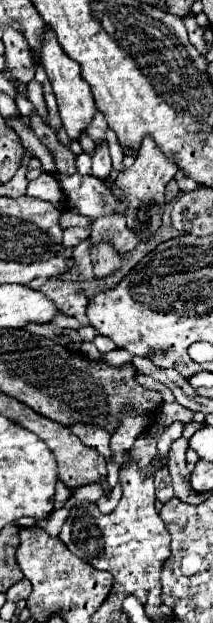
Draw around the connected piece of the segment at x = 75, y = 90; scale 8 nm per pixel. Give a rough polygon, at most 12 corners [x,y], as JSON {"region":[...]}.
{"region":[[51,30],[41,66],[51,80],[67,136],[79,140],[97,114],[81,66]]}

